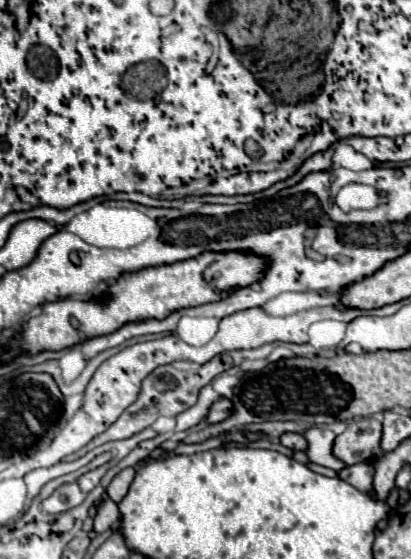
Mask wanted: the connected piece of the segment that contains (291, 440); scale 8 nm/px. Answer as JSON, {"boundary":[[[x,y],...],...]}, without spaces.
{"boundary":[[[286,432],[280,436],[280,442],[290,448],[290,450],[306,450],[306,438],[302,434],[292,434],[292,432]]]}

